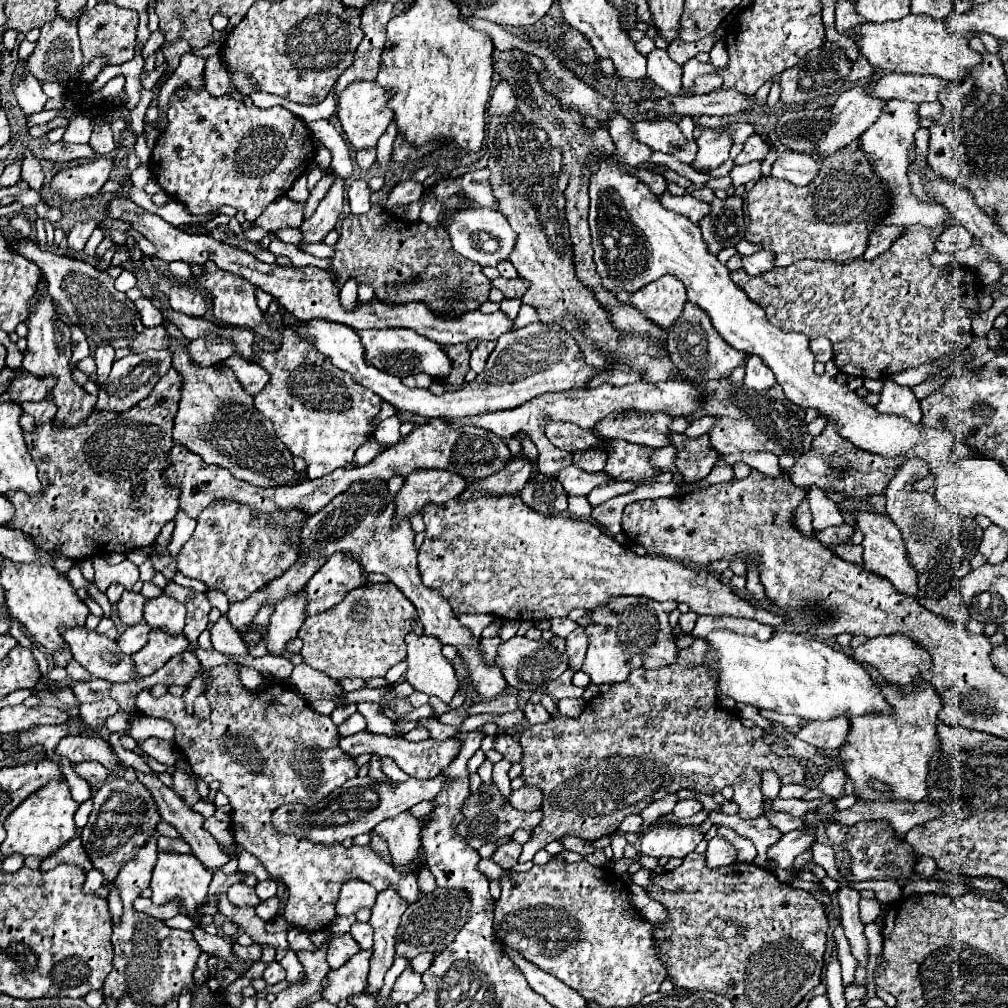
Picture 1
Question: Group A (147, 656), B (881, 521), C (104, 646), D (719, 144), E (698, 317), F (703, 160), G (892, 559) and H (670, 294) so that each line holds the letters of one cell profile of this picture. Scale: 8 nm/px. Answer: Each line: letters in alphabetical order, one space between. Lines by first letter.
A
B G
C
D F
E
H

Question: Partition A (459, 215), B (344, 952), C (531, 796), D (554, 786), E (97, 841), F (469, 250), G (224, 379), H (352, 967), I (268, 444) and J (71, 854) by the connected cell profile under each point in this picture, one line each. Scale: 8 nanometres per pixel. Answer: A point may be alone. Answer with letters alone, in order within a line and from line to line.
A F
B
C
D
E
G I
H
J

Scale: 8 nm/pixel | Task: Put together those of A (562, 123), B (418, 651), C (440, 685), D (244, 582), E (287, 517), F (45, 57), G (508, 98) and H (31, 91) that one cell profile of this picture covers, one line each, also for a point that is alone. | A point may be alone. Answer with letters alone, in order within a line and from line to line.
A
B C
D E
F
G
H

